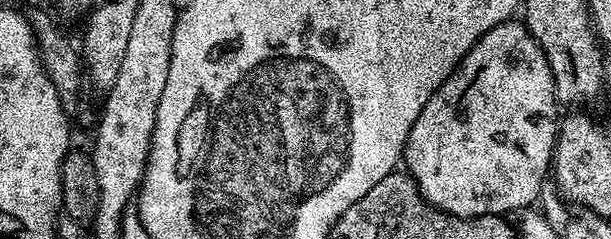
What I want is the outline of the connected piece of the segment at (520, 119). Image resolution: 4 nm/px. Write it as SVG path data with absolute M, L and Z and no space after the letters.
M509 21L494 25L484 34L476 44L468 50L466 57L460 62L460 66L442 81L442 85L426 101L422 113L418 113L418 121L410 129L410 133L404 142L404 153L402 156L403 166L407 174L412 176L416 182L416 187L420 190L424 200L439 211L446 212L447 215L457 215L463 219L469 219L475 215L503 215L507 216L508 211L523 212L531 208L532 203L540 195L540 190L544 187L544 178L549 178L550 168L554 163L554 152L556 149L556 137L558 134L558 104L556 102L556 90L554 89L554 77L550 73L550 65L542 53L542 49L534 41L534 37L529 33L528 28L520 21Z

